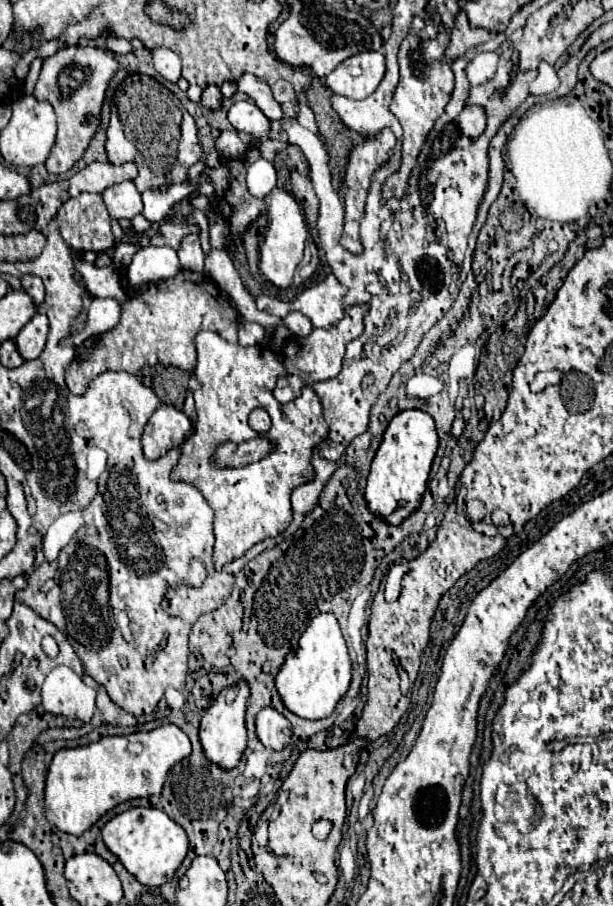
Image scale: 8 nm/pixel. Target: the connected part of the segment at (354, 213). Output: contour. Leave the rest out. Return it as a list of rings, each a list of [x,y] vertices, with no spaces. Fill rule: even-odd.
[[[382,129],[376,135],[376,139],[368,137],[368,139],[364,139],[364,143],[356,145],[350,151],[348,165],[346,165],[346,175],[344,175],[344,185],[342,185],[342,193],[344,193],[344,207],[346,207],[344,233],[348,233],[354,239],[354,243],[346,243],[346,249],[352,251],[352,253],[360,253],[362,251],[362,245],[358,241],[358,223],[360,223],[362,213],[364,213],[364,201],[366,201],[366,195],[368,195],[368,187],[370,187],[370,175],[372,175],[374,169],[378,169],[390,157],[390,149],[394,147],[394,143],[396,143],[394,133],[390,129]]]

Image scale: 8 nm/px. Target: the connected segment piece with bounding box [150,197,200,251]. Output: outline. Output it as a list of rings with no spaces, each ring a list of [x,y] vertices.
[[[190,197],[182,199],[174,211],[166,217],[166,221],[156,229],[156,235],[152,235],[150,245],[166,245],[166,247],[174,247],[176,251],[180,249],[180,243],[186,235],[196,233],[200,235],[200,225],[188,221],[188,215],[192,213],[194,205],[190,203]]]

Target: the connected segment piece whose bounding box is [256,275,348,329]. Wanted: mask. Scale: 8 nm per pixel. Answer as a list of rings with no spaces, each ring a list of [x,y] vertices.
[[[328,275],[326,283],[304,289],[292,301],[256,297],[256,303],[258,303],[258,309],[270,315],[282,315],[286,311],[300,311],[312,321],[312,327],[328,329],[344,315],[342,297],[346,295],[346,291],[348,289],[344,289],[344,285],[340,285],[340,281],[334,275]]]

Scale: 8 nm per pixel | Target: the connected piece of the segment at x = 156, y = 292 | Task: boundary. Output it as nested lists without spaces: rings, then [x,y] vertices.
[[[182,270],[176,277],[156,281],[140,295],[128,297],[122,303],[120,323],[96,337],[84,361],[74,359],[66,367],[64,377],[68,389],[80,395],[86,391],[88,383],[104,371],[128,371],[136,377],[150,379],[156,363],[190,371],[196,367],[194,337],[200,329],[216,331],[226,341],[238,343],[238,313],[228,303],[228,297],[224,299],[220,289],[206,278],[203,274],[199,277],[198,273]]]

